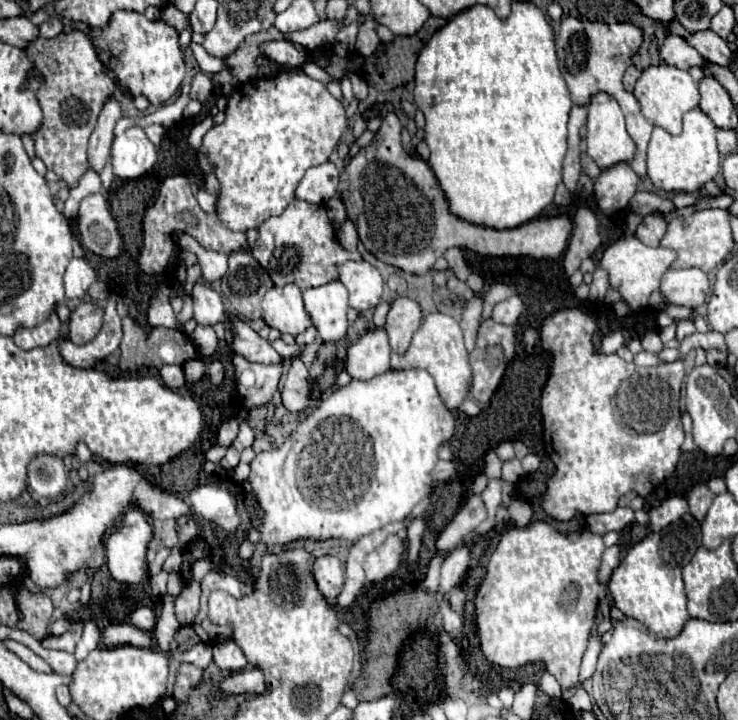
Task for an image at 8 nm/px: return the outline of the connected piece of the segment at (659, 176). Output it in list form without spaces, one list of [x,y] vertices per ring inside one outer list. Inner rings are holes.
[[[692,109],[684,115],[684,131],[678,137],[654,127],[648,143],[648,177],[656,189],[666,193],[698,193],[704,183],[714,179],[718,169],[720,155],[716,149],[716,125],[700,109]]]

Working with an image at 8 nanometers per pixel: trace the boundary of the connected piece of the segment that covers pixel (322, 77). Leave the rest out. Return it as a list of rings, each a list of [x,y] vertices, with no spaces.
[[[306,61],[306,63],[302,63],[302,71],[308,73],[312,79],[318,79],[318,81],[324,81],[324,83],[340,83],[338,77],[328,75],[328,73],[326,73],[324,69],[320,69],[314,61]]]

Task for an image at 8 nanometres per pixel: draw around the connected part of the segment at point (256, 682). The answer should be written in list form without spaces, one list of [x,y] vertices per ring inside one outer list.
[[[246,669],[240,673],[232,673],[230,677],[226,677],[220,683],[222,691],[226,691],[228,695],[250,695],[250,693],[262,693],[264,687],[264,675],[260,669]]]

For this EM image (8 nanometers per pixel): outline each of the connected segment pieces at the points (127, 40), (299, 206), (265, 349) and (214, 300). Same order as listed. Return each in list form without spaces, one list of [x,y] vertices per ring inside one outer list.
[[[116,11],[104,29],[92,27],[88,39],[100,61],[114,71],[118,85],[132,97],[144,95],[154,107],[160,107],[178,93],[184,79],[184,61],[178,47],[178,31],[166,21],[148,21],[142,13]]]
[[[294,199],[278,217],[270,217],[260,229],[260,237],[252,247],[252,257],[268,271],[276,287],[296,283],[302,291],[320,287],[336,279],[338,267],[350,259],[350,253],[338,243],[336,229],[328,219],[324,205]]]
[[[230,315],[232,319],[232,349],[238,355],[244,355],[252,363],[278,363],[282,357],[270,347],[266,339],[262,339],[246,321],[238,315]]]
[[[202,281],[194,283],[192,299],[194,299],[194,319],[200,325],[214,325],[224,319],[222,297],[206,283]]]

